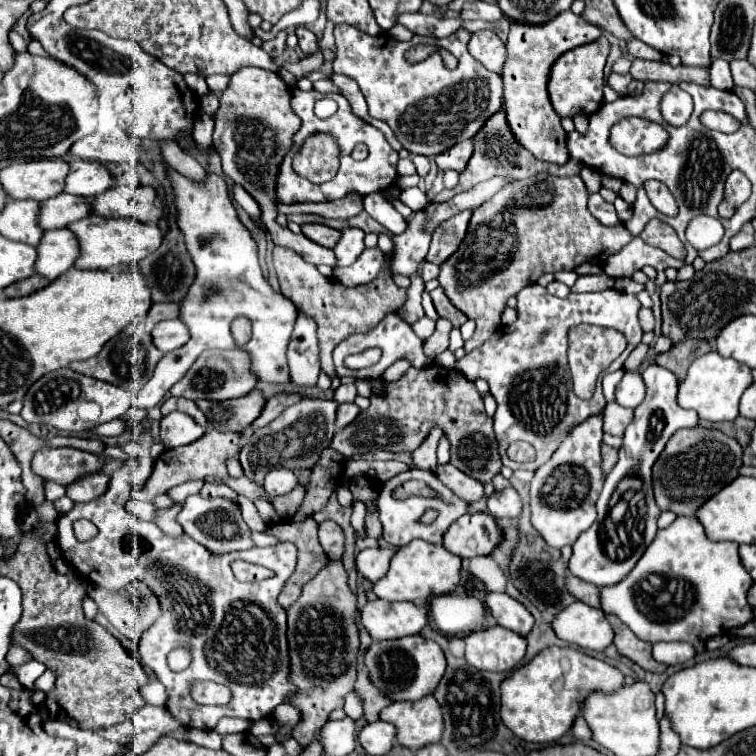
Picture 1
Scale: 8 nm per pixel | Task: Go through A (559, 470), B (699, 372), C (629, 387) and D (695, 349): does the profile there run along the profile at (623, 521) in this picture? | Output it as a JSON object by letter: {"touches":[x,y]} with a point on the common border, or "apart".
{"A":{"touches":[595,508]},"B":{"touches":[685,407]},"C":{"touches":[645,392]},"D":{"touches":[668,369]}}

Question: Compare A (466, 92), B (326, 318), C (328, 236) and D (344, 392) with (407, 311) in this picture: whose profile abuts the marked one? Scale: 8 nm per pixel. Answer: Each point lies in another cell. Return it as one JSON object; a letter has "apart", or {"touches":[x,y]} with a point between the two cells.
{"A":"apart","B":{"touches":[404,301]},"C":"apart","D":"apart"}

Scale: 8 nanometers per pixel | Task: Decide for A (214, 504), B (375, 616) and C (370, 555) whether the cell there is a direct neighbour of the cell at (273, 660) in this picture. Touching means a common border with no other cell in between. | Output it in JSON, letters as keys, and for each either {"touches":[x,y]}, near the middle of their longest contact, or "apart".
{"A":{"touches":[210,552]},"B":"apart","C":"apart"}

